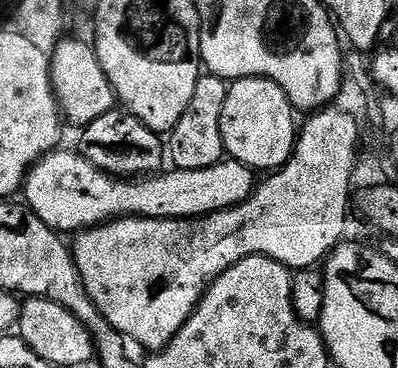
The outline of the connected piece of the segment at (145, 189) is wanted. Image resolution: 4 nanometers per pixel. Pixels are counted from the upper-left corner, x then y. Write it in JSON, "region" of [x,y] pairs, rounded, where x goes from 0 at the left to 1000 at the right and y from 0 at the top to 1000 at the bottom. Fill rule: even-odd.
{"region":[[[133,410],[118,427],[90,440],[70,465],[55,505],[55,535],[70,543],[68,565],[103,598],[121,622],[143,636],[198,636],[204,628],[229,628],[264,606],[294,595],[490,595],[518,590],[528,579],[555,579],[588,557],[606,557],[638,522],[636,462],[595,438],[565,432],[543,448],[530,448],[497,465],[422,465],[415,481],[382,476],[369,486],[337,486],[332,497],[312,497],[307,486],[254,470],[249,459],[224,448],[209,427],[181,416]]]}

